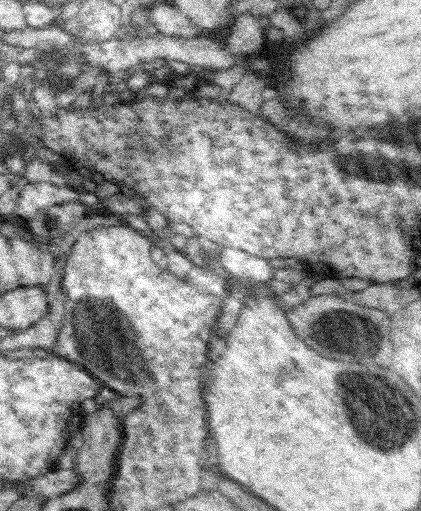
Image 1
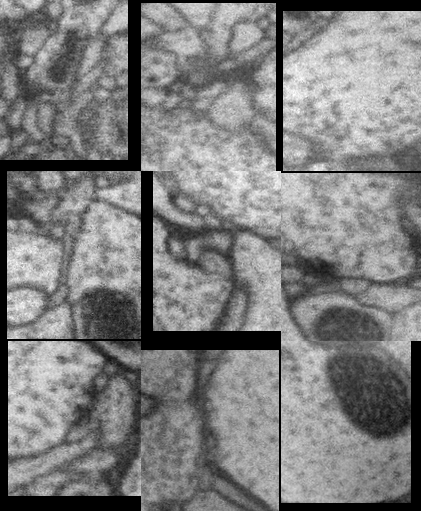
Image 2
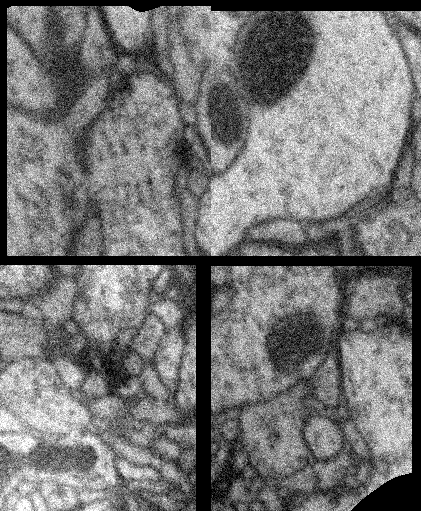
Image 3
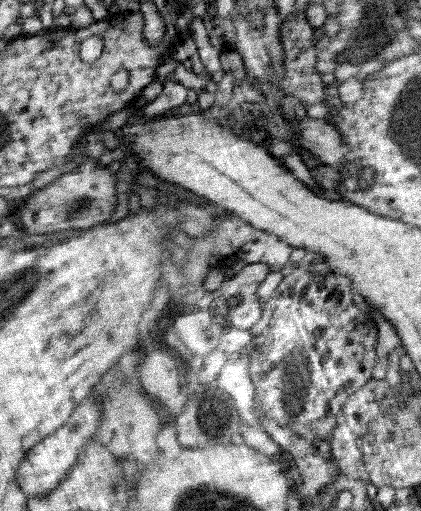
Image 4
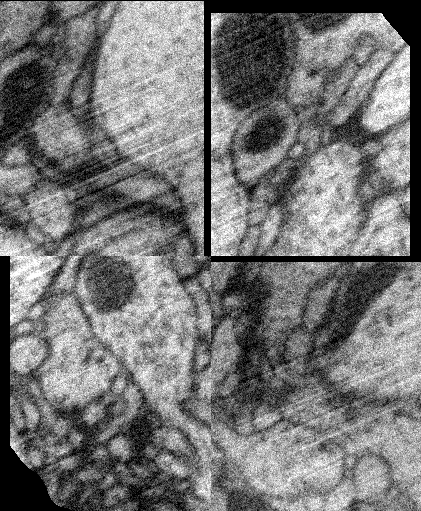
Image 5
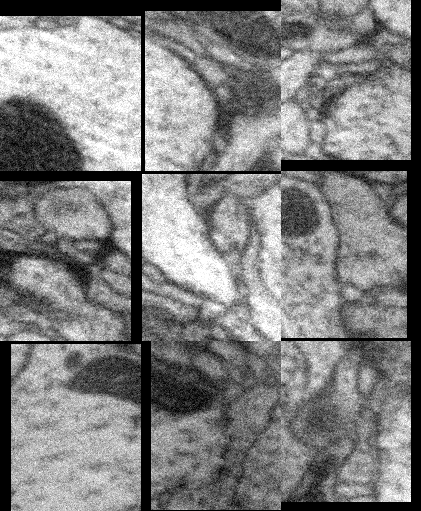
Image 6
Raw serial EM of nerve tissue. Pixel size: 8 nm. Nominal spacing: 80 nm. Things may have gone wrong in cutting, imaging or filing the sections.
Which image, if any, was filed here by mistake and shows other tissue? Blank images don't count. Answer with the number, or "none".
4

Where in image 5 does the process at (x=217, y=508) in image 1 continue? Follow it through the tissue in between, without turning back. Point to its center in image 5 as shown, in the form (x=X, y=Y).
(x=79, y=38)

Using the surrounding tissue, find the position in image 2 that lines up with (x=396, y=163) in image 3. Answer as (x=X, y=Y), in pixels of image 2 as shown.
(x=236, y=475)

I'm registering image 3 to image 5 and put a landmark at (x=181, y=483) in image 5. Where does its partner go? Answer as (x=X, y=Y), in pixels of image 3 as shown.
(x=120, y=482)

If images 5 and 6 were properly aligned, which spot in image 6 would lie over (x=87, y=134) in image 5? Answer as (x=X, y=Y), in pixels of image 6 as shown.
(x=228, y=99)

